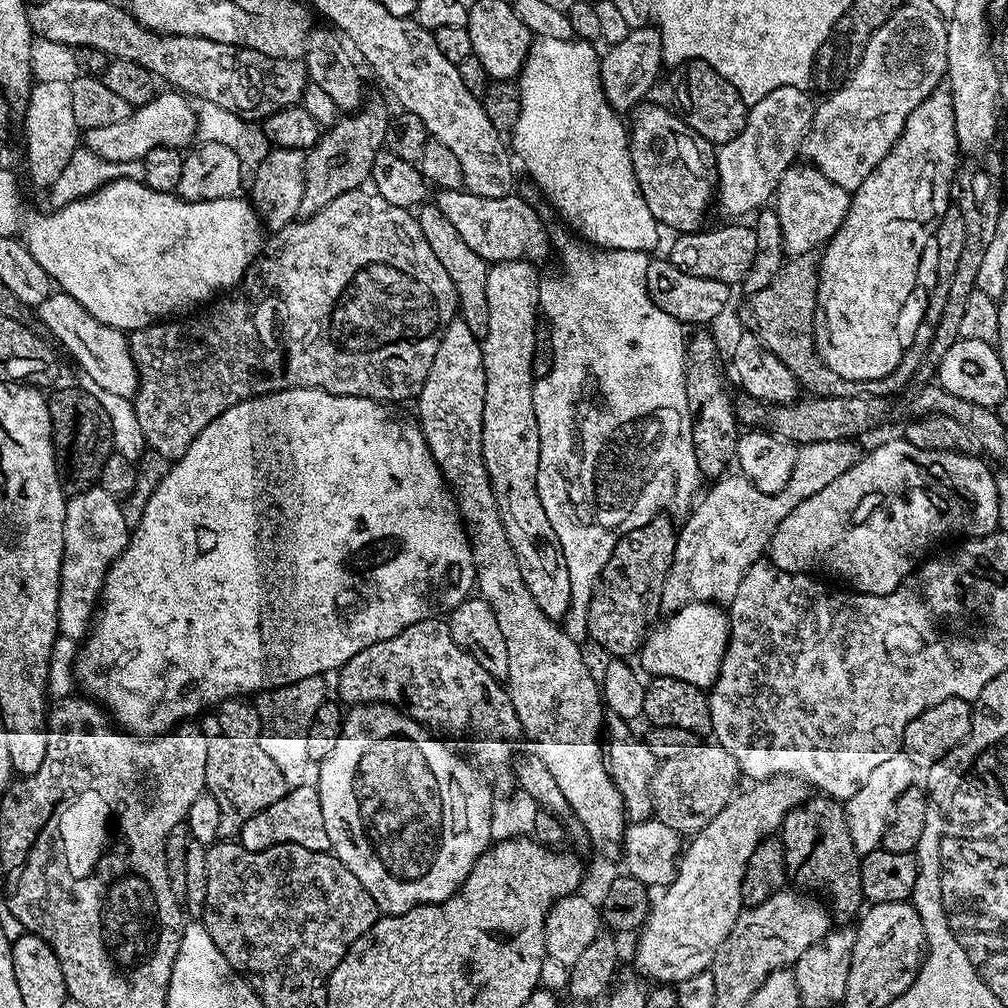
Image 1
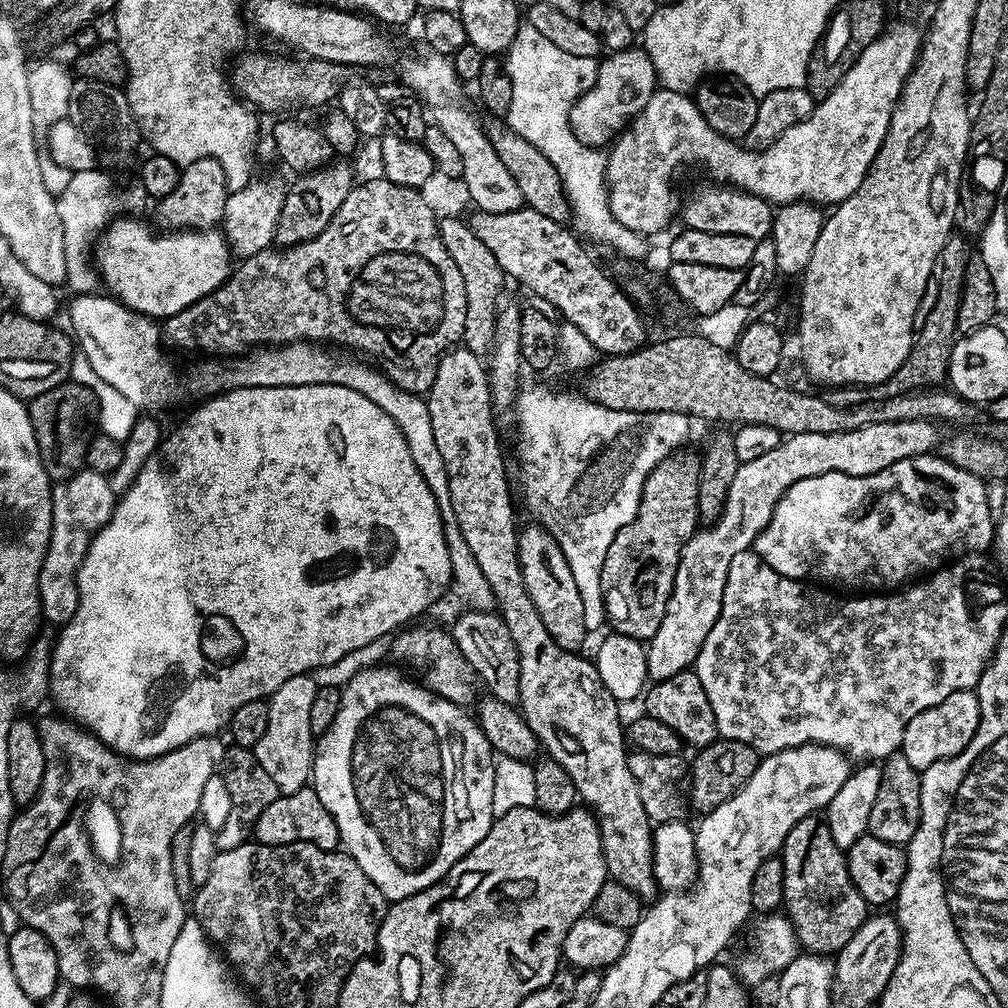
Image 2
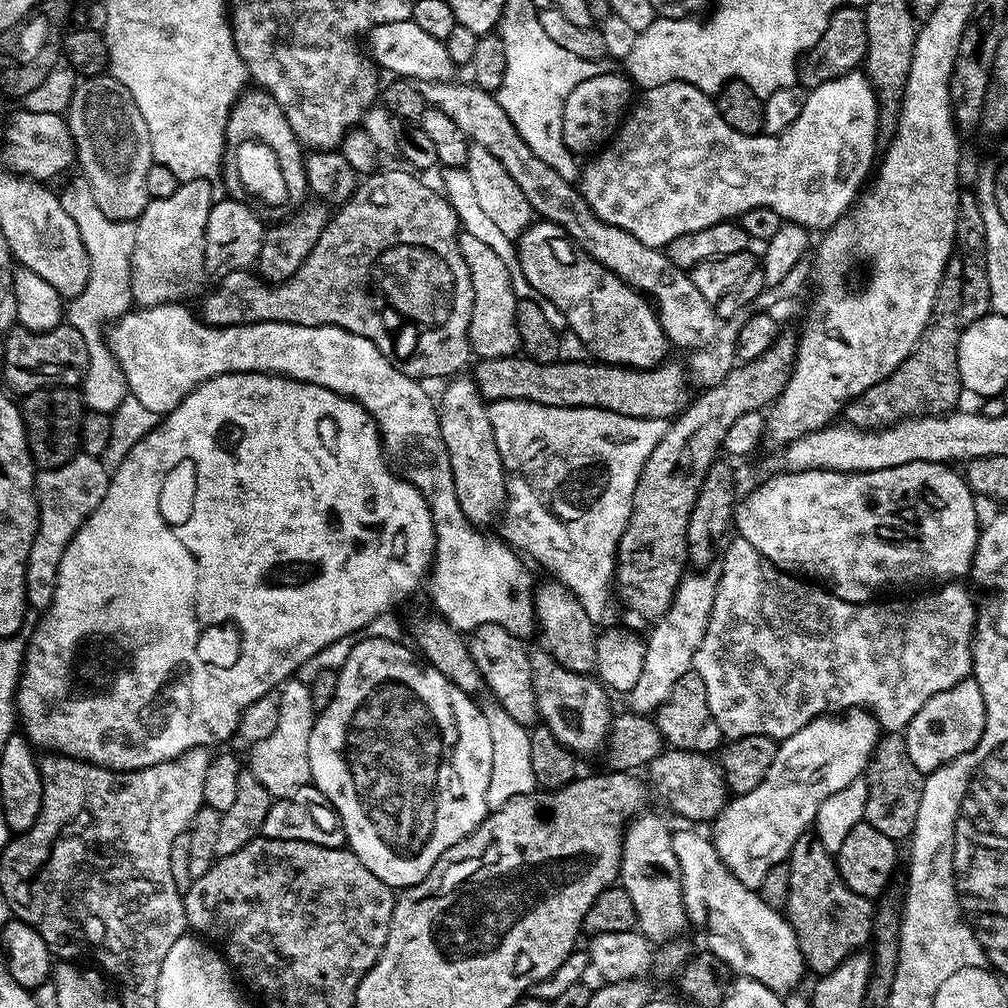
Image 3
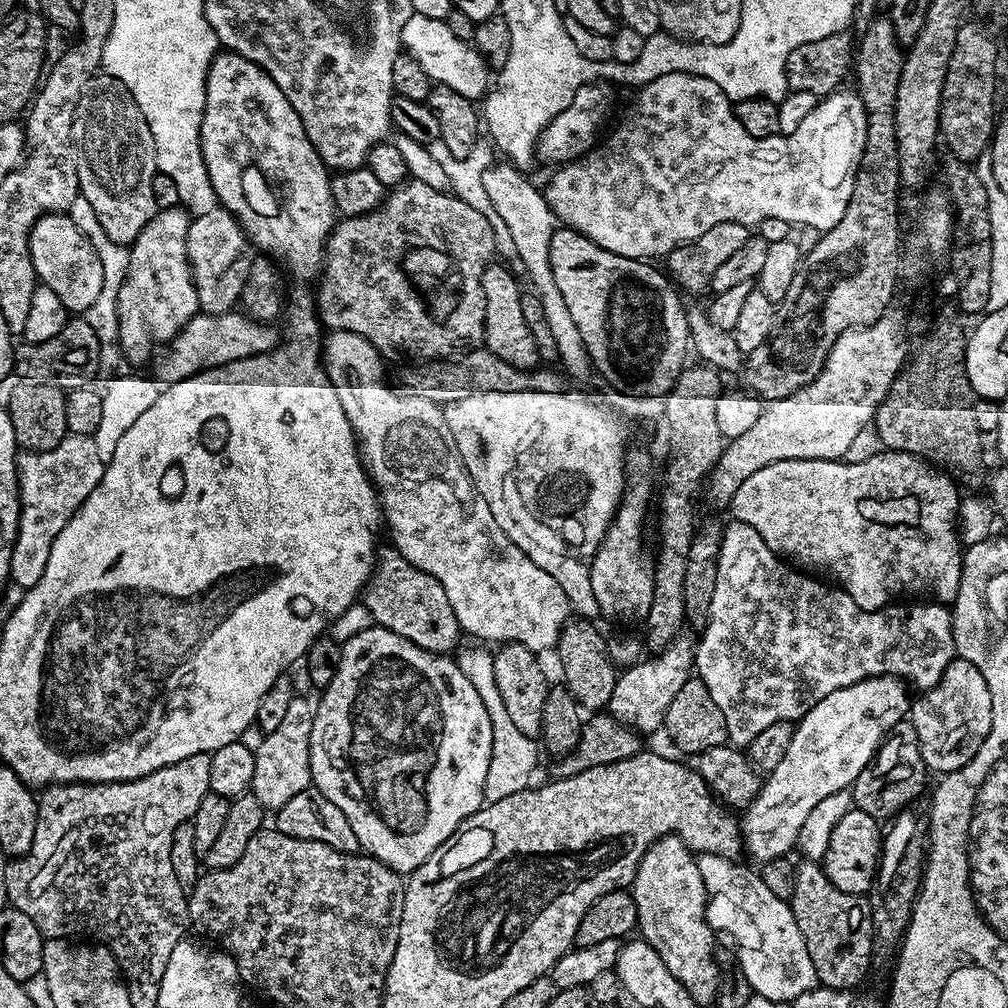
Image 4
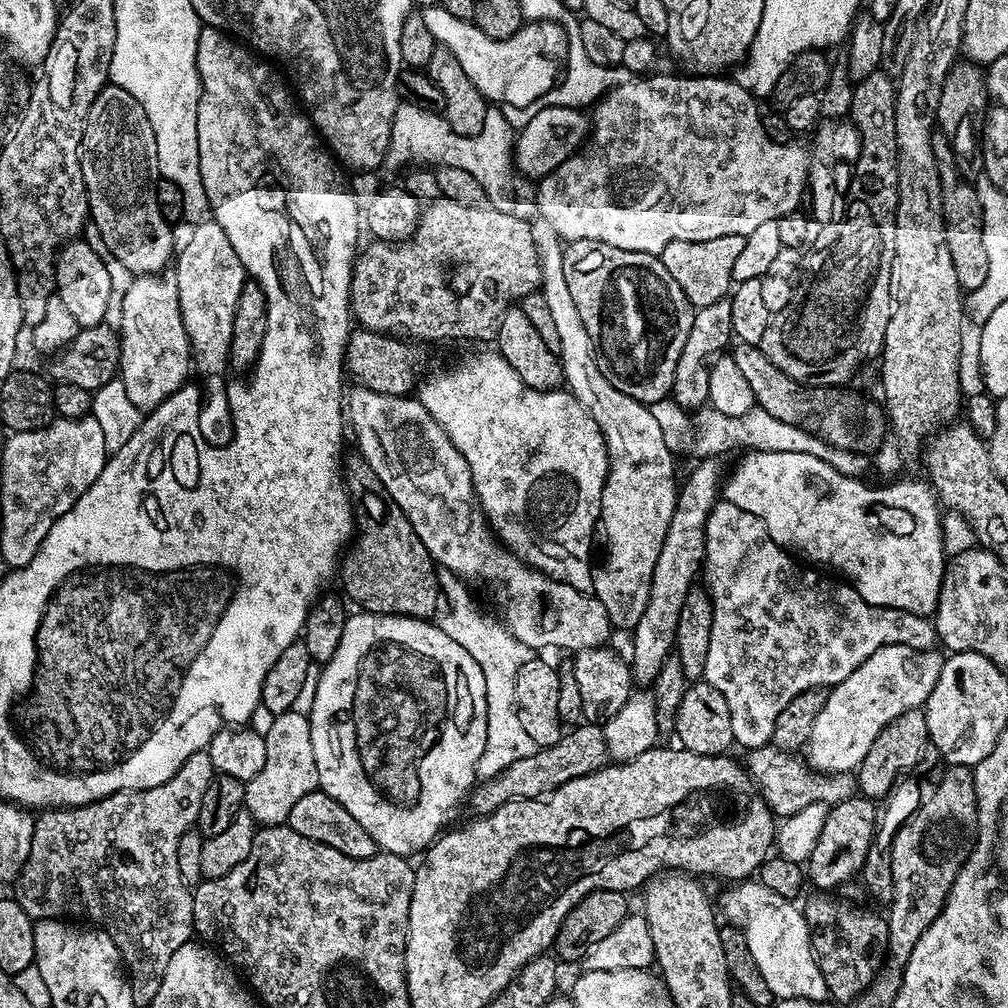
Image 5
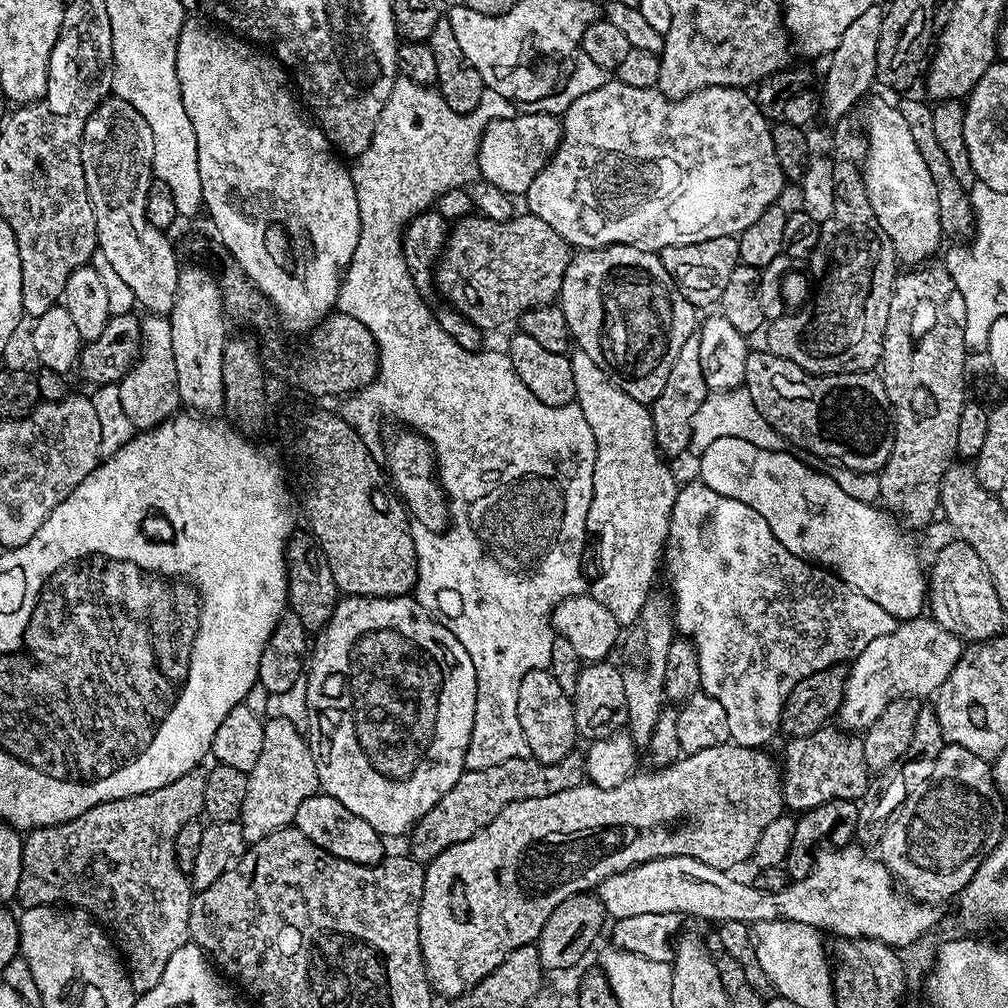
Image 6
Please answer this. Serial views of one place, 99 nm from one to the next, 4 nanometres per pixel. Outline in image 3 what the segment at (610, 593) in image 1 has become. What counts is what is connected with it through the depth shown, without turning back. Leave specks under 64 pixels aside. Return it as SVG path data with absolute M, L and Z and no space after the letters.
M777 335L766 354L733 368L720 385L703 389L700 397L697 400L695 397L669 423L658 446L650 450L650 458L646 458L642 474L638 474L638 486L634 486L626 530L616 547L614 580L618 588L620 584L620 596L630 611L659 618L672 605L676 588L686 575L686 526L706 470L717 463L719 456L716 455L721 455L726 430L730 430L742 414L759 412L776 403L792 377L797 343L795 335Z

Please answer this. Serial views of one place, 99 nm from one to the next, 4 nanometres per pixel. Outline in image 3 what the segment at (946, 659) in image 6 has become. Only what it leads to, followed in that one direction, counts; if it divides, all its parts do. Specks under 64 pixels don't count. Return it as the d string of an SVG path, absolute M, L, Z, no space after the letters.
M853 708L843 714L818 716L802 726L802 730L779 741L774 762L770 762L770 770L766 770L766 778L762 778L762 782L758 782L754 790L729 799L711 825L712 845L716 847L716 853L720 855L725 866L746 887L759 889L762 878L766 878L770 871L770 866L785 863L792 854L794 842L798 842L801 834L813 827L818 806L822 806L822 802L826 802L830 794L838 794L842 786L850 786L850 782L861 779L872 753L876 750L877 739L876 717L871 711Z

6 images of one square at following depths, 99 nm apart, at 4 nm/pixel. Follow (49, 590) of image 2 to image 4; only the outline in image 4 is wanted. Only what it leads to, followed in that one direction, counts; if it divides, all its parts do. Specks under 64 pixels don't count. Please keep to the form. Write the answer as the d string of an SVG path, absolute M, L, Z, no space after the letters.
M66 435L54 450L45 452L21 451L16 457L16 473L18 474L18 486L20 487L20 521L18 522L18 534L14 542L14 554L10 558L10 580L17 584L20 590L33 588L42 578L42 570L46 570L46 561L50 559L50 546L54 546L54 538L62 534L62 526L74 518L74 514L90 498L94 486L102 478L106 461L98 458L98 446L92 436Z

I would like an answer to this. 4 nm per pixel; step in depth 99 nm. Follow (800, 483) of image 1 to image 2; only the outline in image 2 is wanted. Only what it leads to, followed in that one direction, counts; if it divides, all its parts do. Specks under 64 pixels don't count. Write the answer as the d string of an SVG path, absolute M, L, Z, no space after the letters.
M918 420L874 422L842 433L794 433L785 435L770 454L740 463L719 518L697 530L680 552L662 626L646 644L649 681L674 678L674 674L689 671L695 665L714 622L718 622L730 562L755 545L758 534L770 522L774 506L794 482L827 472L869 476L894 466L894 462L929 455L942 439L942 432L935 427L933 421Z

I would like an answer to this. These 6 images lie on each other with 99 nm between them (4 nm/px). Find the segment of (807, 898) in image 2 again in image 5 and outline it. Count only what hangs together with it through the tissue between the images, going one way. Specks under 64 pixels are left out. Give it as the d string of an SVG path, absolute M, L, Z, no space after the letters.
M812 894L802 911L809 929L812 932L812 953L816 955L818 970L828 987L828 995L833 1001L835 999L840 1006L847 1006L851 1000L860 995L861 990L870 986L870 982L876 977L876 972L881 964L885 963L888 951L888 921L883 915L875 916L872 912L863 912L844 900L835 900L832 894Z

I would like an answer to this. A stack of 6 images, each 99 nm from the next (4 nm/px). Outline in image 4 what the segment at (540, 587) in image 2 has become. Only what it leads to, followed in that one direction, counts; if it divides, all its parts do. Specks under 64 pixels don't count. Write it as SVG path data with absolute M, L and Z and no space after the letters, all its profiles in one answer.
M576 618L565 624L560 631L560 640L555 651L560 652L560 668L564 671L563 683L572 691L577 705L584 710L604 710L610 702L610 694L614 694L618 668L608 653L606 636L592 624L595 623L584 618Z

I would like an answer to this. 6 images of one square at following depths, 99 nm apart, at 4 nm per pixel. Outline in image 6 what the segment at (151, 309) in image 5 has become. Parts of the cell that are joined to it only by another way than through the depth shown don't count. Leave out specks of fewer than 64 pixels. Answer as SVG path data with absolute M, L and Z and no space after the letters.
M148 314L140 321L140 356L132 369L120 379L118 395L122 398L122 410L126 410L126 418L130 418L133 429L147 430L157 428L164 420L169 420L181 411L178 394L178 370L174 370L174 342L172 341L171 319L155 314Z

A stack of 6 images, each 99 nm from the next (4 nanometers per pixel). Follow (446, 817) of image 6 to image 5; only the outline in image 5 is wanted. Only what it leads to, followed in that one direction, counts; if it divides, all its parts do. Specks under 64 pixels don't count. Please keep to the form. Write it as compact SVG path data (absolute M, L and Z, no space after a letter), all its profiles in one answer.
M580 722L573 728L576 728L573 732L565 731L560 740L554 742L554 746L537 748L530 758L518 758L514 766L506 766L506 770L502 770L502 774L494 779L480 780L467 797L466 804L476 814L487 814L511 800L541 799L574 778L582 778L605 767L609 759L603 727L596 722Z

